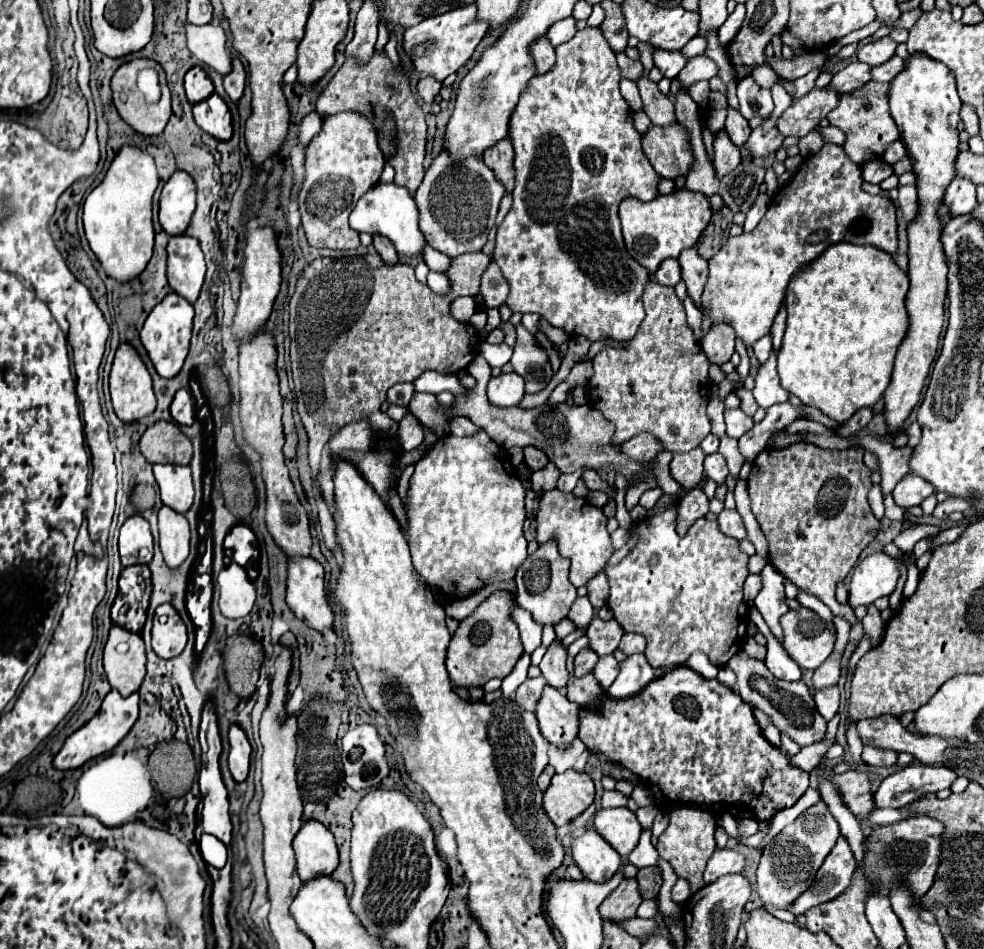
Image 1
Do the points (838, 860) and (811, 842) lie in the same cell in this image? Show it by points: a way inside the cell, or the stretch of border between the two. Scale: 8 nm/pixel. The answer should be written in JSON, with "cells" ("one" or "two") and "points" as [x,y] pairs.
{"cells":"two","points":[[788,910],[797,900],[797,897],[800,897],[801,893],[804,893],[813,884],[819,867],[829,856],[831,849],[837,844],[840,836]]}

